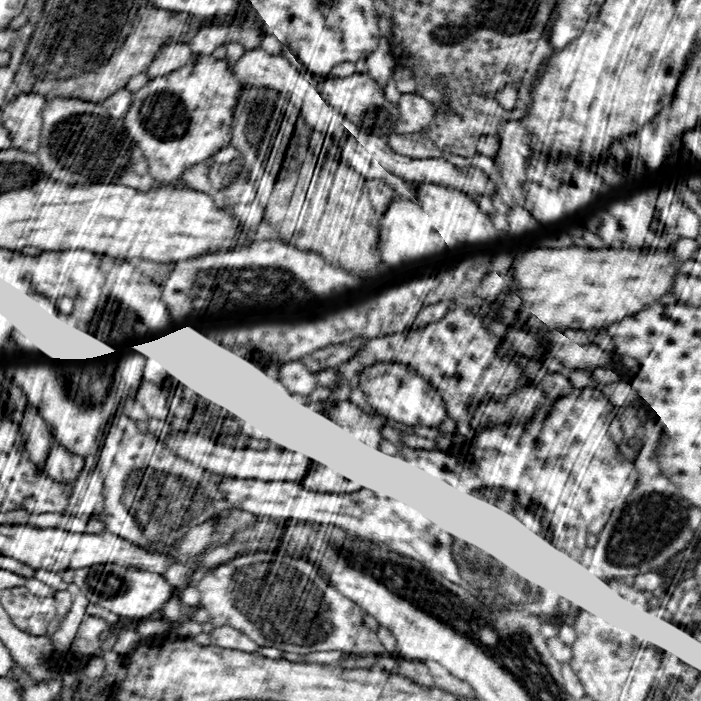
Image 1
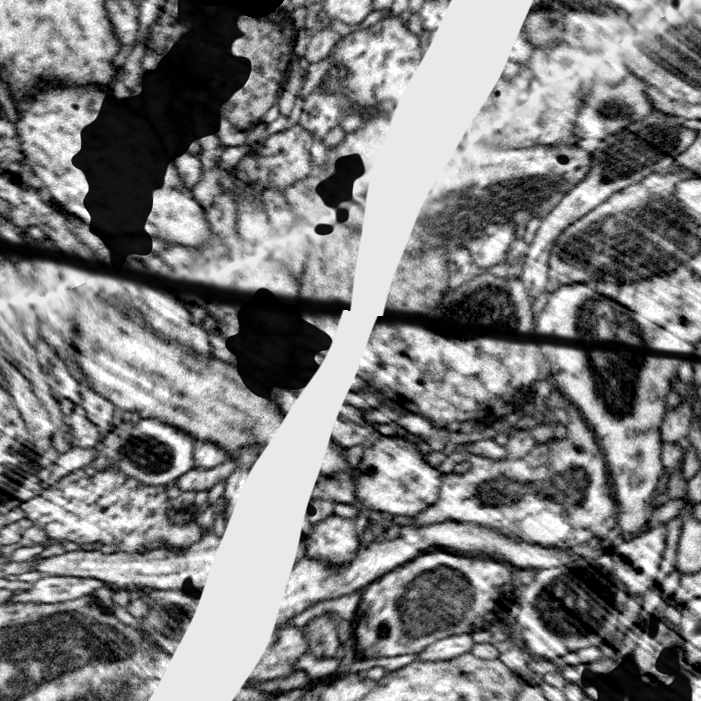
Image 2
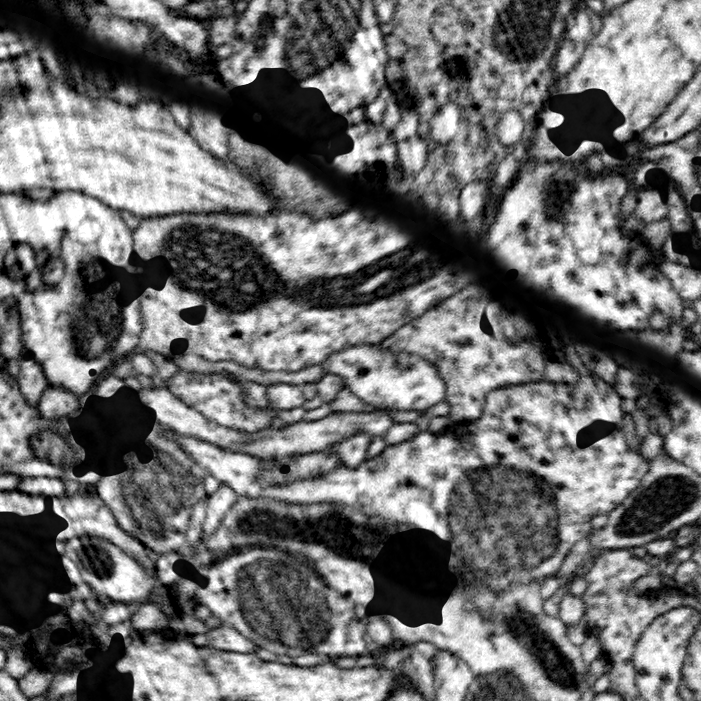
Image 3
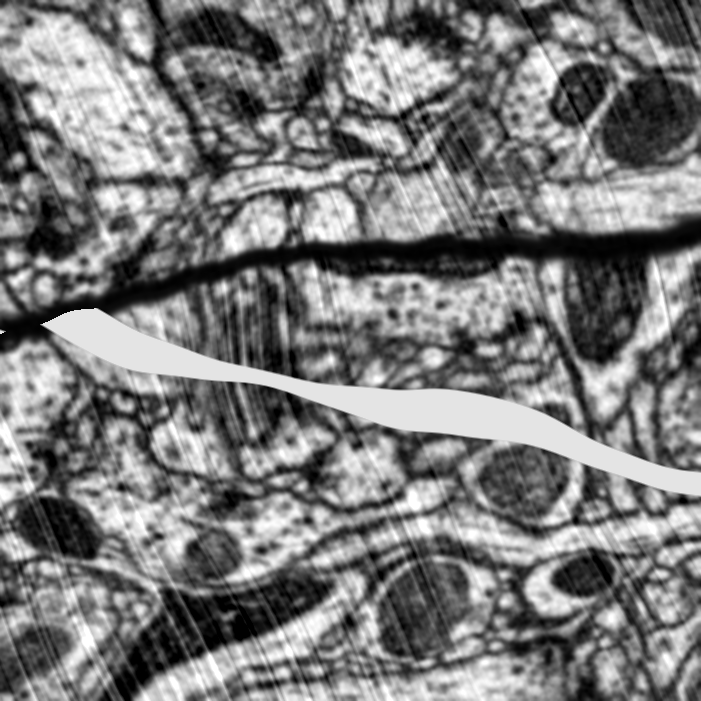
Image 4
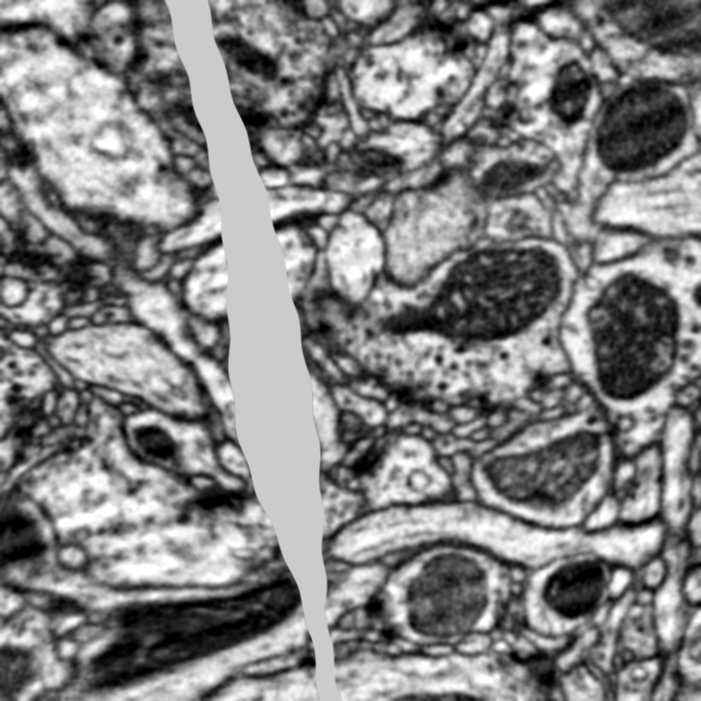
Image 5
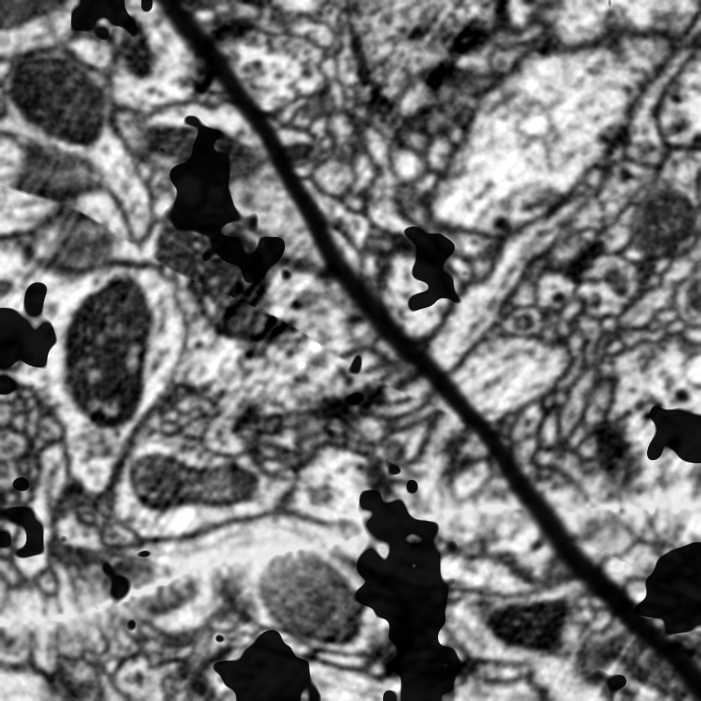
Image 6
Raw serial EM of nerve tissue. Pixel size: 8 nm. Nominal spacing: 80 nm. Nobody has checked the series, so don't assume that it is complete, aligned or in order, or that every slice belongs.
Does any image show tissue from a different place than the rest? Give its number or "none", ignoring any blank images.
none

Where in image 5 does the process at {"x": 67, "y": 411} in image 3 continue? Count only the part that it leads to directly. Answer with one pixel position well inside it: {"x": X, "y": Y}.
{"x": 642, "y": 501}

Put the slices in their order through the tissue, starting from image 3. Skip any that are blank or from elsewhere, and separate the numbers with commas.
3, 1, 4, 5, 6, 2

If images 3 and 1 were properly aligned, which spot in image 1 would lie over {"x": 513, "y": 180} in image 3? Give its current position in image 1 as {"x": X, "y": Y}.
{"x": 526, "y": 136}

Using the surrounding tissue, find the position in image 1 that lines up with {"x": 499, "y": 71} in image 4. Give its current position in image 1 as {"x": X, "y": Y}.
{"x": 242, "y": 65}

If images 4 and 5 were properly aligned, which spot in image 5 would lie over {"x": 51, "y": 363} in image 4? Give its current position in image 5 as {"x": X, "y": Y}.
{"x": 36, "y": 365}

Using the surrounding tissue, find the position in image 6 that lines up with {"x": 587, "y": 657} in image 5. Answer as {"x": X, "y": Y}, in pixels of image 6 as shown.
{"x": 130, "y": 646}

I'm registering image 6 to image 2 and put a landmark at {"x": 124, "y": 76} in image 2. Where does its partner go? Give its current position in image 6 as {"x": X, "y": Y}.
{"x": 514, "y": 49}

